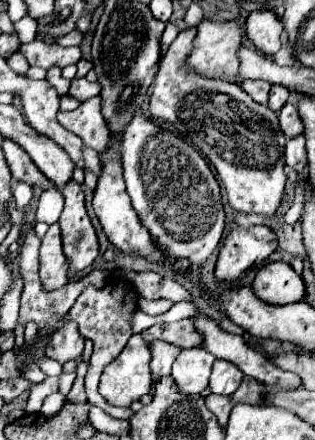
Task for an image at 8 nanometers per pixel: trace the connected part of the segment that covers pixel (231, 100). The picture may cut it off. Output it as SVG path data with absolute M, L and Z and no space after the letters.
M195 28L179 32L169 46L153 82L149 110L153 118L177 128L183 138L189 138L189 142L209 158L227 190L227 200L233 210L275 216L287 180L283 172L283 148L287 138L279 130L277 114L267 106L253 102L239 84L201 78L197 72L189 72L187 56L191 54L195 34Z

